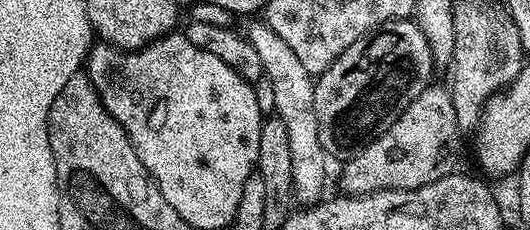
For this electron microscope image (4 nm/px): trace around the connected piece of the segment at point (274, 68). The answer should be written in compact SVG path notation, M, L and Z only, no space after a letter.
M257 20L247 37L255 44L255 52L259 52L259 60L265 65L264 77L269 78L269 90L273 93L273 106L276 117L283 120L287 127L287 144L291 148L291 176L293 177L293 193L298 203L313 204L322 197L321 189L325 186L325 161L327 155L319 140L319 128L315 116L314 75L303 68L299 56L287 48L287 44L264 21Z

